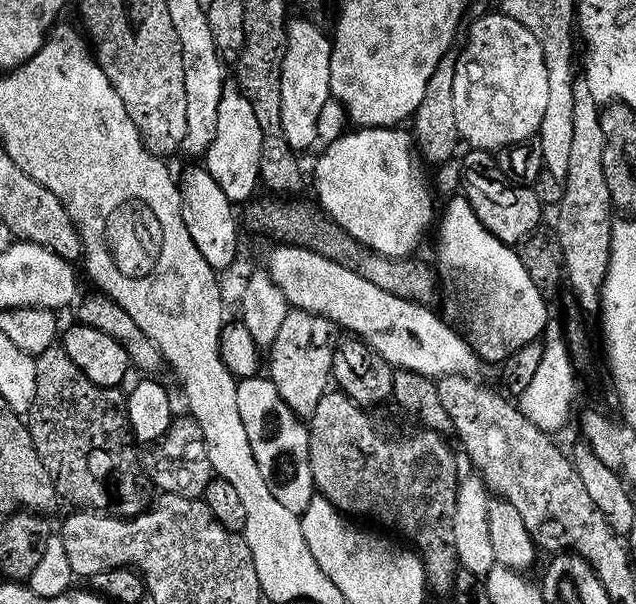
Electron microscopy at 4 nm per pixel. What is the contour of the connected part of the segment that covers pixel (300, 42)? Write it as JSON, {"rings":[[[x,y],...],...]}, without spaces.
{"rings":[[[297,16],[289,22],[289,43],[287,56],[283,64],[283,132],[287,136],[287,144],[292,150],[312,151],[315,147],[315,136],[319,134],[319,115],[323,113],[323,104],[331,100],[331,56],[333,43],[330,35],[322,27],[309,21],[304,16]]]}

